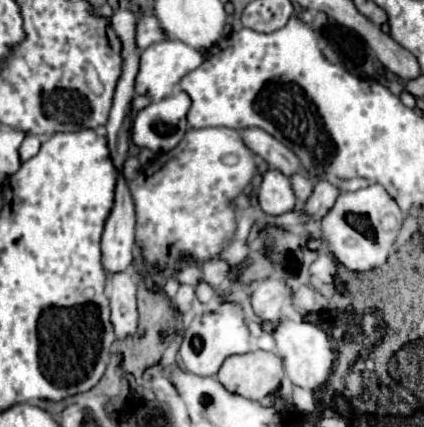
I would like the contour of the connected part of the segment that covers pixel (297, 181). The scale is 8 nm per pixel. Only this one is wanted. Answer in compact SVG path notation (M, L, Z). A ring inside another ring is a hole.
M300 172L298 174L292 174L290 176L290 182L292 182L292 186L294 186L294 196L296 196L296 200L298 202L306 202L308 200L308 196L310 196L310 192L312 192L312 182L306 178L306 176L302 176Z

